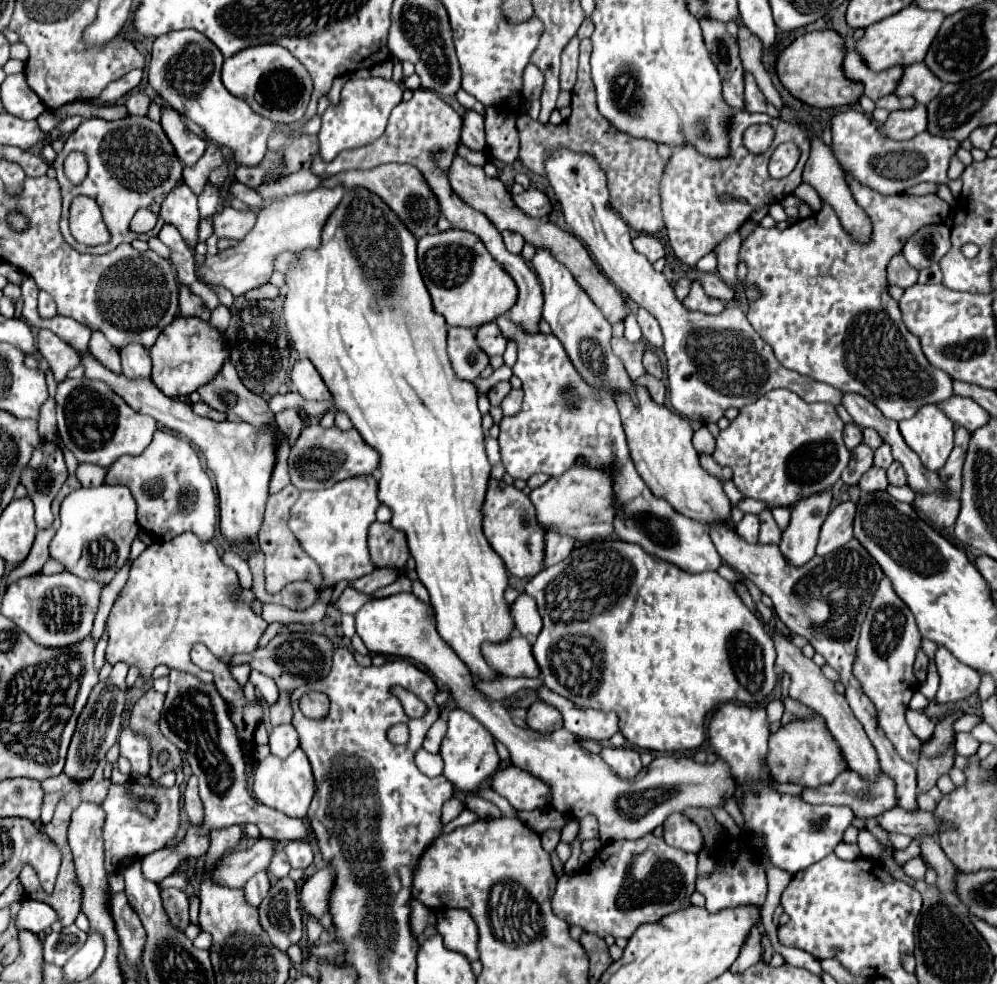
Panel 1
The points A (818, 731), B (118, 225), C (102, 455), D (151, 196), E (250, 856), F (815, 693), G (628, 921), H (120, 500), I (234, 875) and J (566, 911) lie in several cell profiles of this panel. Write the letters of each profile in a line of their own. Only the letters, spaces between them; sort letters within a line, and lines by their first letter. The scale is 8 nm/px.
A
B D
C
E I
F
G J
H

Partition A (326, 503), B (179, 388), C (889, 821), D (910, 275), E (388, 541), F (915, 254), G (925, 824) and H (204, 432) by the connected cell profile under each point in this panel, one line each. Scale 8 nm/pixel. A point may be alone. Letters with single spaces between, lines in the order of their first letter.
A
B
C G
D
E
F
H

